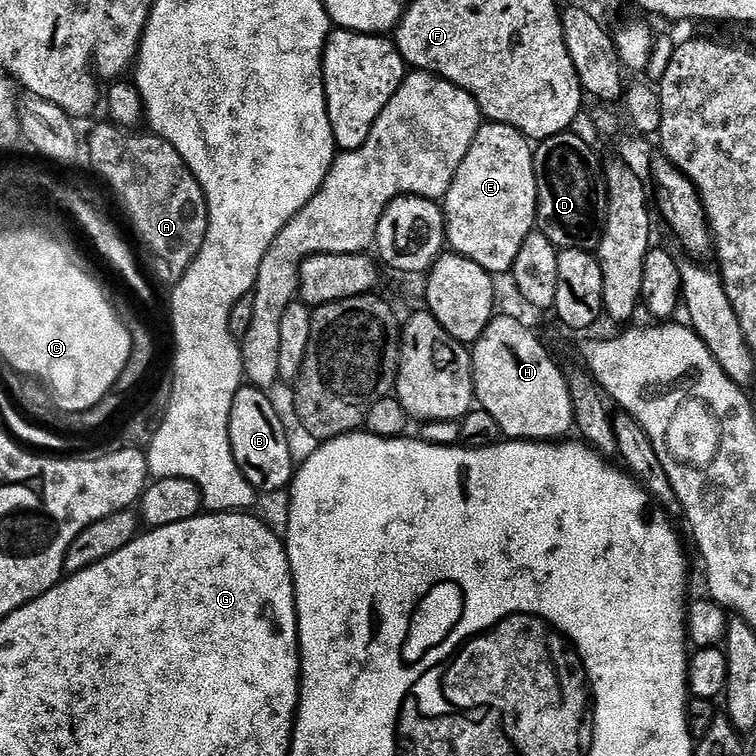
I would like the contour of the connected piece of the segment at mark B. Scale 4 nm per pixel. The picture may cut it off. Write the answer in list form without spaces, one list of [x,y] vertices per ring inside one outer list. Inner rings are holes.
[[[241,386],[238,394],[234,394],[234,404],[230,410],[228,423],[228,437],[234,462],[238,462],[238,470],[242,470],[244,480],[250,482],[250,486],[255,488],[257,493],[284,490],[291,485],[294,463],[286,430],[283,429],[282,420],[274,411],[265,389]]]

